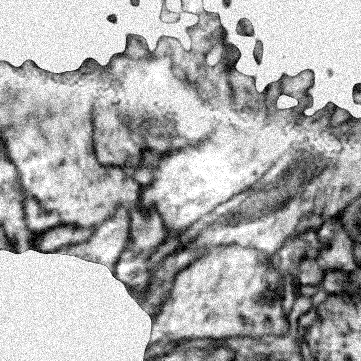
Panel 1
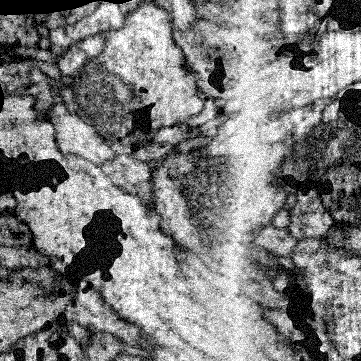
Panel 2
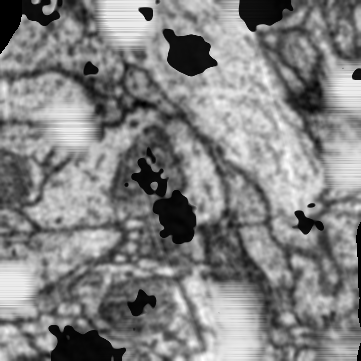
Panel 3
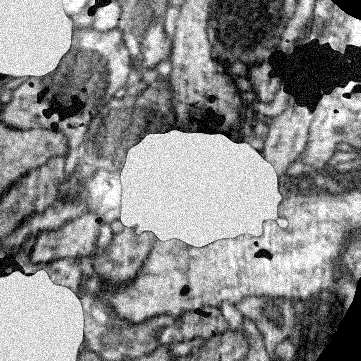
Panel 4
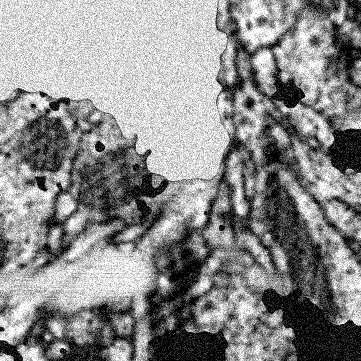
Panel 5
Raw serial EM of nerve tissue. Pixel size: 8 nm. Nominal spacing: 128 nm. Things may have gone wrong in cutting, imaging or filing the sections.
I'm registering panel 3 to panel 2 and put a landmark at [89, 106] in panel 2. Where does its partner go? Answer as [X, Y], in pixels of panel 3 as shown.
[255, 277]

